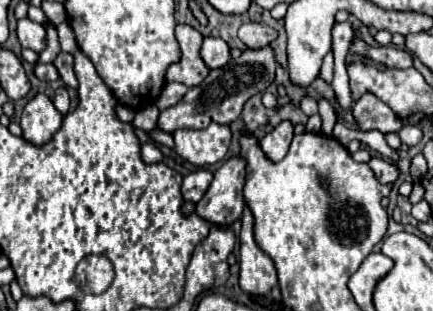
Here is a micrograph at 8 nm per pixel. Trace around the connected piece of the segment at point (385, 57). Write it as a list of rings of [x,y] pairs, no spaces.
[[[355,38],[353,46],[351,46],[351,52],[369,56],[371,60],[381,62],[381,64],[385,64],[389,68],[411,68],[413,66],[413,54],[407,52],[407,50],[399,50],[395,46],[377,46],[377,48],[371,48],[363,40]]]

